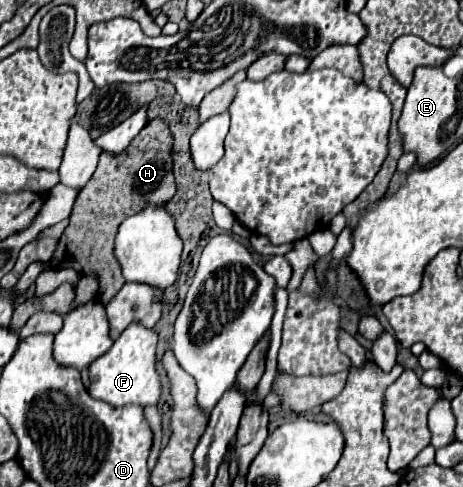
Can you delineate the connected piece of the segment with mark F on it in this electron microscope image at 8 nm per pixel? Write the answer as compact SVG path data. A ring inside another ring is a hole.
M132 322L114 342L114 346L90 364L90 396L112 406L158 404L162 382L156 372L156 346L158 332L154 328L146 328L140 322Z

